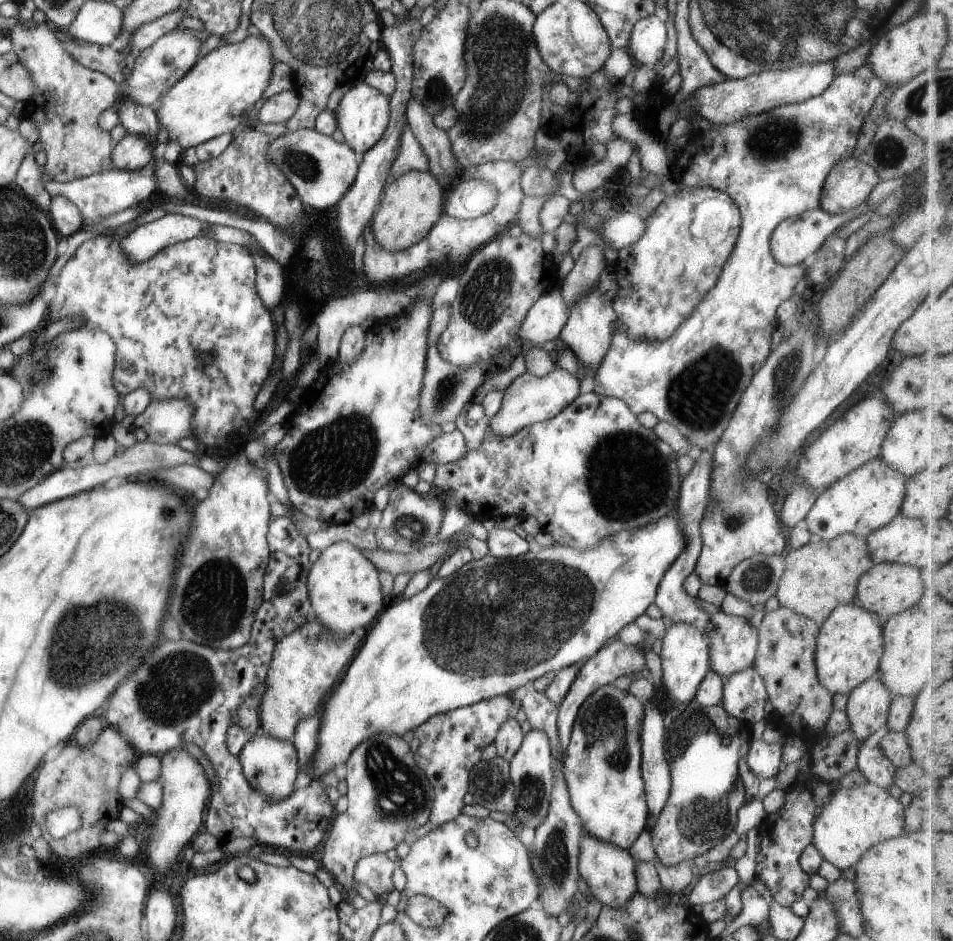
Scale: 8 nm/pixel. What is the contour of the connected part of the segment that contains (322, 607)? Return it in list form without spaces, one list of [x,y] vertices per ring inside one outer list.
[[[335,542],[322,550],[307,575],[307,590],[315,617],[332,634],[344,638],[356,628],[369,628],[388,600],[382,595],[378,568],[350,542]]]

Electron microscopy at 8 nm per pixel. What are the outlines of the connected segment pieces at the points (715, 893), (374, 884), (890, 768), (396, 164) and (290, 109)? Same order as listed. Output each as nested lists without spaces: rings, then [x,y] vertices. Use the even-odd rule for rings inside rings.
[[[729,866],[701,877],[690,892],[689,901],[692,906],[721,900],[730,892],[731,888],[740,883],[738,872]]]
[[[385,853],[362,856],[354,866],[355,883],[366,884],[376,896],[388,894],[394,889],[392,875],[399,866],[398,861],[392,862]]]
[[[865,740],[860,741],[857,769],[870,783],[894,791],[893,783],[896,767],[886,757],[884,750],[879,745],[868,747]]]
[[[404,126],[402,134],[400,134],[398,154],[390,166],[387,183],[394,182],[395,179],[400,178],[402,174],[406,174],[410,170],[428,172],[428,166],[430,166],[430,160],[428,160],[428,154],[424,154],[422,144],[416,140],[412,130],[408,126]]]
[[[294,89],[284,90],[266,99],[256,120],[260,124],[280,124],[287,122],[294,116],[299,106],[297,92]]]

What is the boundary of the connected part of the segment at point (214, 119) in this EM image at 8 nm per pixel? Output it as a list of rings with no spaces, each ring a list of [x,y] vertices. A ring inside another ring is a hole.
[[[262,34],[248,35],[242,42],[226,44],[212,50],[204,58],[200,58],[194,64],[194,68],[170,88],[161,101],[160,107],[155,109],[160,128],[166,130],[168,140],[177,142],[182,151],[208,142],[226,132],[232,132],[254,110],[262,92],[268,88],[273,62],[272,46],[270,46],[268,38]]]

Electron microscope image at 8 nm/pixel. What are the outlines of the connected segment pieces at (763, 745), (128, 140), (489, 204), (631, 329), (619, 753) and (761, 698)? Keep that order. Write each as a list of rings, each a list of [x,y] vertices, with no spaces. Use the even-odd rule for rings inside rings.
[[[752,740],[745,758],[748,767],[759,780],[779,774],[784,744],[785,742],[768,744],[764,740]]]
[[[127,134],[116,144],[110,154],[111,168],[128,170],[128,172],[140,170],[153,160],[154,146],[157,146],[157,142],[148,140],[146,136],[140,138],[138,134]]]
[[[458,180],[445,191],[444,213],[456,219],[474,219],[496,206],[498,190],[484,180]]]
[[[708,187],[682,188],[674,196],[664,198],[660,206],[646,218],[646,230],[635,244],[618,251],[618,260],[613,265],[618,280],[618,292],[613,298],[618,325],[630,338],[667,340],[704,300],[710,288],[718,282],[720,272],[734,250],[741,228],[741,213],[738,204],[722,190]]]
[[[613,684],[602,686],[582,702],[572,726],[570,742],[564,752],[564,777],[572,808],[582,822],[583,832],[622,850],[630,850],[630,846],[645,830],[648,821],[646,794],[641,776],[641,734],[645,712],[644,702],[636,696]]]
[[[753,667],[725,679],[722,705],[730,716],[752,724],[766,719],[767,691]]]

